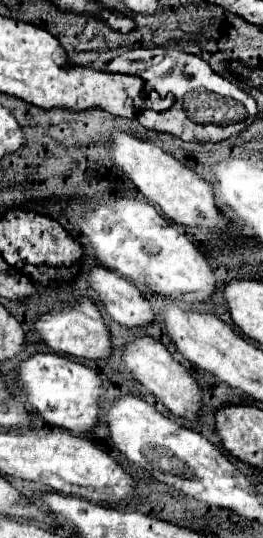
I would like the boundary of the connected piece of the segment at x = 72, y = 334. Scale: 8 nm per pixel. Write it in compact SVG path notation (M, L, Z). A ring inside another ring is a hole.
M81 300L77 306L55 306L53 312L41 314L41 318L35 320L35 330L55 352L65 352L85 360L107 360L113 354L109 326L91 300Z

